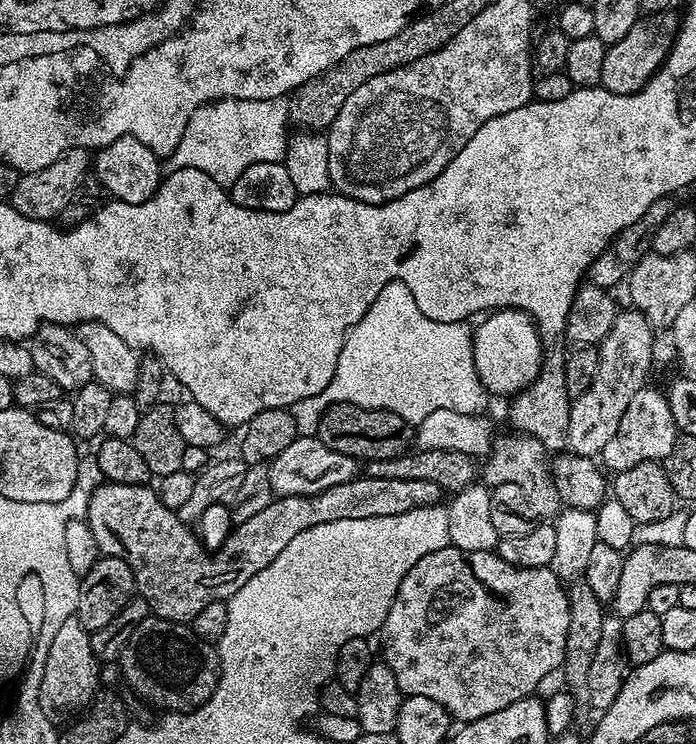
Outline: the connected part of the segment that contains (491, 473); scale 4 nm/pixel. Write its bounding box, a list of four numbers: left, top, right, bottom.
[480,434,562,519]

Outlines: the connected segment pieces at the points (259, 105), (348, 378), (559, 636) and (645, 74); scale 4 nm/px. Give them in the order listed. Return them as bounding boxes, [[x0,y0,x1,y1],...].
[[166,96,290,186],[313,288,486,426],[378,545,570,722],[600,10,678,96]]

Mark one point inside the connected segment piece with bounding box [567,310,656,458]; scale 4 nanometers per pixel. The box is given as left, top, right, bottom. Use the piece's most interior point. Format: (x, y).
(626, 353)

